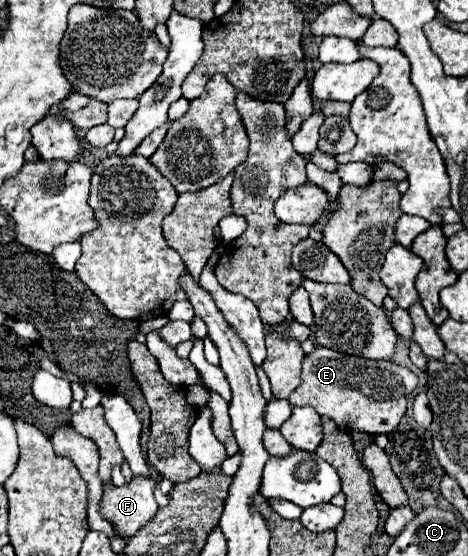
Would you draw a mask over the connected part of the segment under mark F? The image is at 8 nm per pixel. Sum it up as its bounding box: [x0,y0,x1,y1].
[100,476,158,540]

